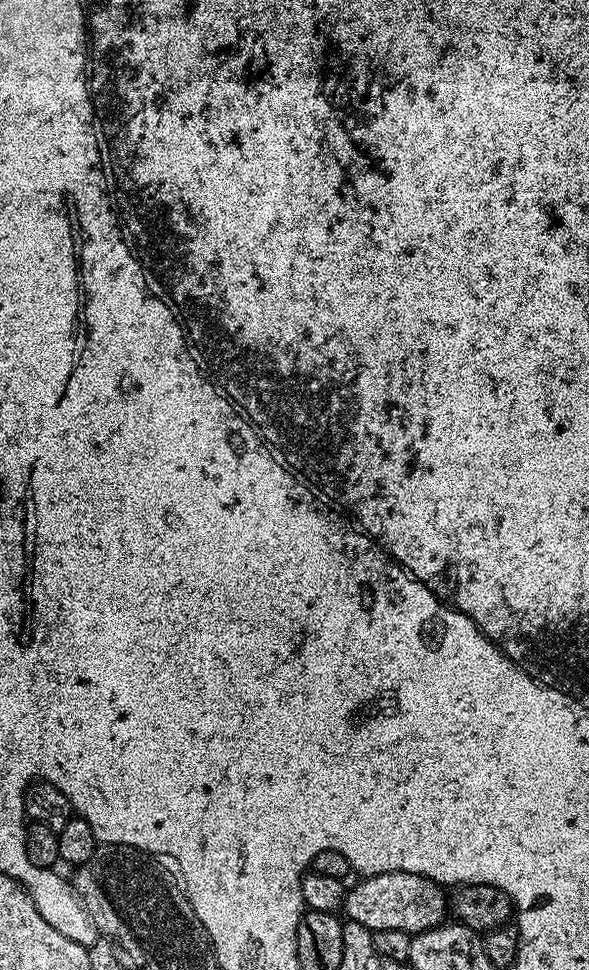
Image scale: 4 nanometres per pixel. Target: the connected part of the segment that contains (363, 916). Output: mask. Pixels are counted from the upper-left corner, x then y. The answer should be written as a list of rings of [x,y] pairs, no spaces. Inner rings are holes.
[[[387,872],[365,876],[359,882],[361,884],[347,889],[342,912],[345,917],[348,915],[347,919],[351,923],[366,926],[372,933],[378,930],[402,930],[409,934],[425,932],[445,923],[449,915],[450,900],[445,889],[425,876],[409,872]]]

